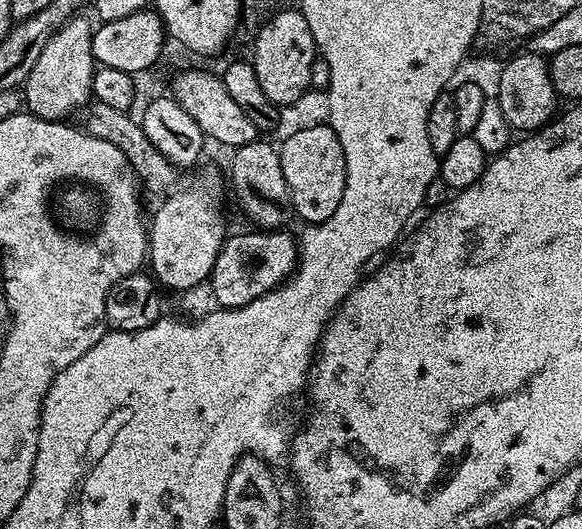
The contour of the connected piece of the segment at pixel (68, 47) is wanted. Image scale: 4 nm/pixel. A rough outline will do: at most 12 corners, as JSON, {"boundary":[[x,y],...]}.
{"boundary":[[62,24],[22,87],[58,122],[93,101],[93,24]]}

